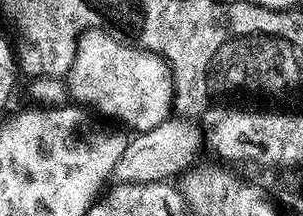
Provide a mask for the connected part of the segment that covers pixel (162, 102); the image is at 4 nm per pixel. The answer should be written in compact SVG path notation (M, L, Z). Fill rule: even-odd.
M87 30L78 38L78 49L68 73L68 92L78 98L79 105L93 110L99 117L111 116L114 119L111 121L121 122L127 129L134 128L130 130L135 133L152 130L163 124L171 115L172 77L166 61L155 56L153 52L147 52L138 46L129 46L97 30Z

